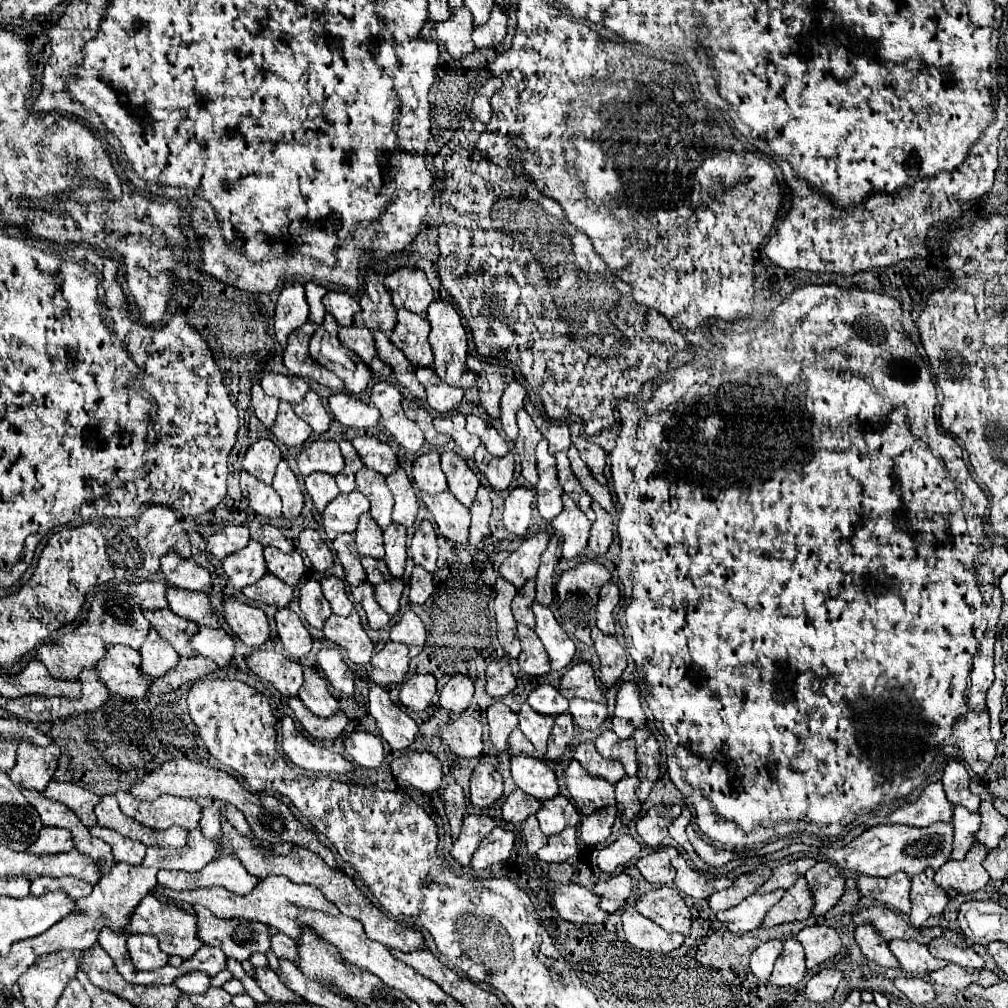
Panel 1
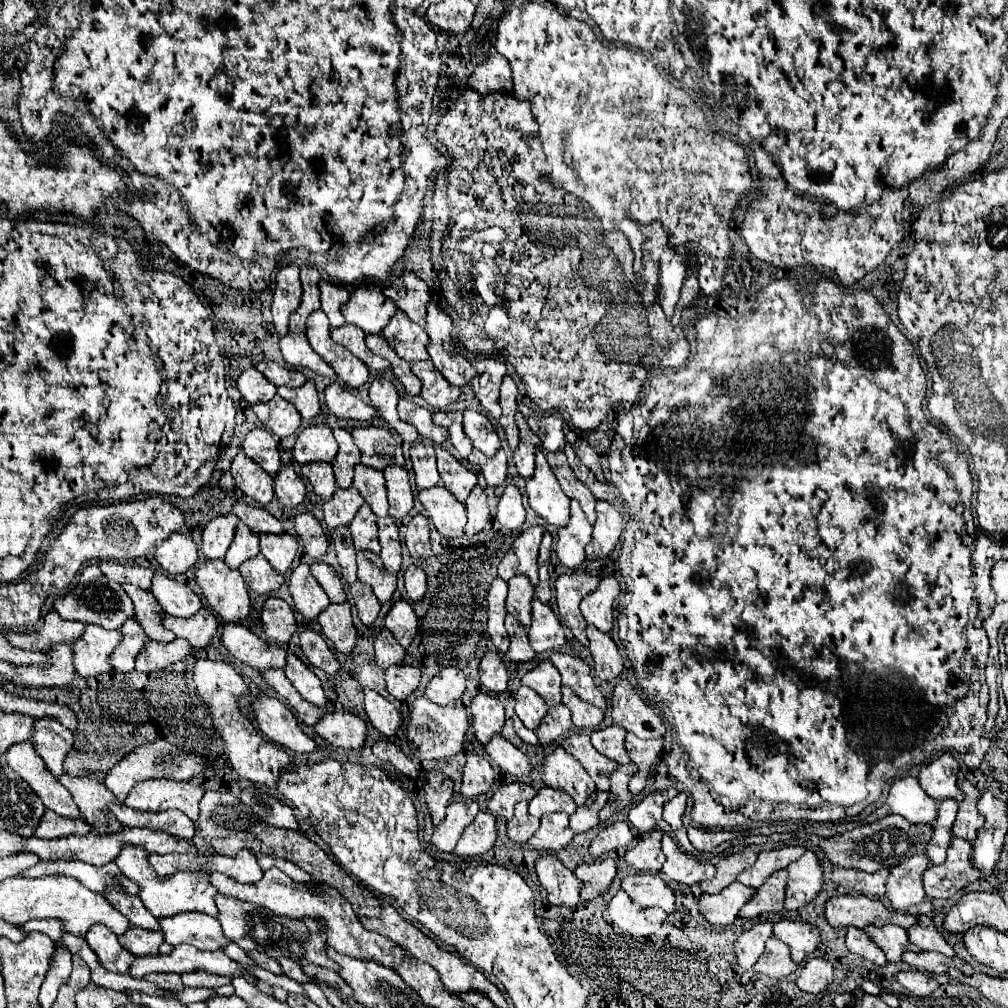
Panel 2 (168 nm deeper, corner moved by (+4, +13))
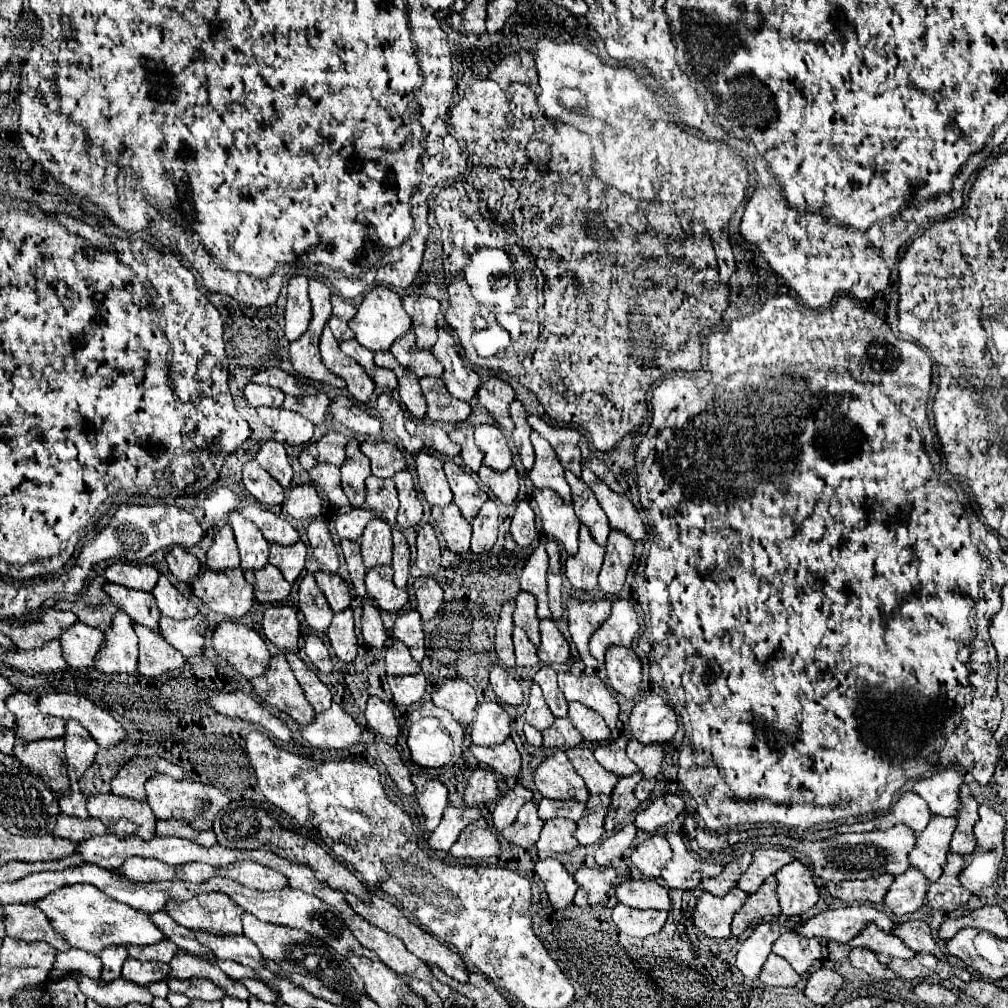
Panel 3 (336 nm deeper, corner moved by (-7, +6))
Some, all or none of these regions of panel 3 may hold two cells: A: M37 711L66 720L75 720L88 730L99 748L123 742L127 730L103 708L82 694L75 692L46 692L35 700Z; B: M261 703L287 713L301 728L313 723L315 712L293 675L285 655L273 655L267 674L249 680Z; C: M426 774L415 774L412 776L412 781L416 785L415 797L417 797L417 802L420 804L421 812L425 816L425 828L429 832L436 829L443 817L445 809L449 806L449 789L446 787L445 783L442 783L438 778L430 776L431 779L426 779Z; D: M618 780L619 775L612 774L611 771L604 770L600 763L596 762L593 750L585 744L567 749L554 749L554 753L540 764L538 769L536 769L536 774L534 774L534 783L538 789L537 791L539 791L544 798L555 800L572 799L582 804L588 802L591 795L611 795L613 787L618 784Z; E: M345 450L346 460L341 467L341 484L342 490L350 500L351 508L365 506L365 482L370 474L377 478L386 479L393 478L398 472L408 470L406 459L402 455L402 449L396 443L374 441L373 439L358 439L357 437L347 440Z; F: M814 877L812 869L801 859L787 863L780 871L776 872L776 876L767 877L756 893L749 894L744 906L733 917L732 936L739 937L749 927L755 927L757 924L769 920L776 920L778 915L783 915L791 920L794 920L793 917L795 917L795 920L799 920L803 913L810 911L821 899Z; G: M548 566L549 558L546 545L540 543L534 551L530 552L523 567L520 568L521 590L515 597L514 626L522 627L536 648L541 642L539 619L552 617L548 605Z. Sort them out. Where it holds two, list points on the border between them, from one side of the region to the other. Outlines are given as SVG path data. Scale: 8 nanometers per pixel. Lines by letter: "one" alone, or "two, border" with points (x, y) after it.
A: one
B: one
C: one
D: two, border (565, 749), (566, 757), (583, 779), (584, 785), (591, 794)
E: two, border (360, 439), (359, 448), (369, 462), (371, 473)
F: two, border (775, 876), (776, 898), (782, 914)
G: two, border (520, 590), (526, 590), (535, 598), (536, 613), (539, 618)

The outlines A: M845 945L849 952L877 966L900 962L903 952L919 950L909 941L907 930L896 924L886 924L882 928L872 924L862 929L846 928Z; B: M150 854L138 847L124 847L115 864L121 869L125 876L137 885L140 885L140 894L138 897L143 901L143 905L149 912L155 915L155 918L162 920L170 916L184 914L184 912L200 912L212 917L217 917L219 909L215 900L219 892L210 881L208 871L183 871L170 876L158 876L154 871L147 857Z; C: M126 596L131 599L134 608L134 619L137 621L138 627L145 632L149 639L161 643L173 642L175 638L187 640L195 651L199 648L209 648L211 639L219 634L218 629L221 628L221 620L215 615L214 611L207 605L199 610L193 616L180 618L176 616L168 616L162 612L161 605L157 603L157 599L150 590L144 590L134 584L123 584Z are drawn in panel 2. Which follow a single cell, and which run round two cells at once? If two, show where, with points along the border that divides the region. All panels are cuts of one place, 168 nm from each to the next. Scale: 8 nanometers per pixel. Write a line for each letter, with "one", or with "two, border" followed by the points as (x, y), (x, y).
A: two, border (862, 928), (862, 931), (880, 949), (888, 961)
B: one
C: two, border (166, 615), (161, 622), (176, 637)

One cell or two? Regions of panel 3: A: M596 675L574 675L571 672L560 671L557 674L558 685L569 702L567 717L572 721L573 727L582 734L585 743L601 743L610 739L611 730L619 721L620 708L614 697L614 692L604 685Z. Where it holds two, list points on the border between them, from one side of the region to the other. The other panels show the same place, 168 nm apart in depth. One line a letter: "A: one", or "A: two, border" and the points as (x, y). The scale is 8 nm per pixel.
A: two, border (569, 702), (581, 702), (592, 708), (603, 719), (610, 730)

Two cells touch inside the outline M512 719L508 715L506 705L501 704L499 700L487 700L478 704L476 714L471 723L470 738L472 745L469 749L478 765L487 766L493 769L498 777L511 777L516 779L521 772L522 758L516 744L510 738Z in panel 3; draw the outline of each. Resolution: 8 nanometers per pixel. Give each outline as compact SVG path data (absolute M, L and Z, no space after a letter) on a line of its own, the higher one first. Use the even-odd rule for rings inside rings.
M499 700L478 704L469 734L472 744L484 747L500 745L510 738L511 722L506 705Z
M512 738L505 739L500 745L479 746L470 745L469 749L478 765L493 769L498 777L511 777L516 779L521 772L522 758Z

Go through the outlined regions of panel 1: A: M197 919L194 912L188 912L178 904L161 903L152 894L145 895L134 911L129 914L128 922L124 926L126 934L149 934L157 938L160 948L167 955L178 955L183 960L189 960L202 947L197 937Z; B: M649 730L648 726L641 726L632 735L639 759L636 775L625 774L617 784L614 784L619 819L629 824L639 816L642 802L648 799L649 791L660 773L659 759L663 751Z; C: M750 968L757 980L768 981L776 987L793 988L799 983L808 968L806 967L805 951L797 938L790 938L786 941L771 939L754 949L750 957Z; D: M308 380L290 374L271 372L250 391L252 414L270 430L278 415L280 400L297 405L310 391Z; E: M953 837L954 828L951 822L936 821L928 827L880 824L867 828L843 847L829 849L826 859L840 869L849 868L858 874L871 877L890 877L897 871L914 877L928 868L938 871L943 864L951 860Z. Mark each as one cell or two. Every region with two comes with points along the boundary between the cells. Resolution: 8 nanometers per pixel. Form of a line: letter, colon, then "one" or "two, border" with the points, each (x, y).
A: one
B: two, border (636, 775), (639, 781), (635, 794), (641, 802)
C: two, border (784, 941), (781, 952), (768, 976), (768, 980)
D: two, border (260, 384), (259, 386), (266, 394), (275, 396), (279, 400)
E: one

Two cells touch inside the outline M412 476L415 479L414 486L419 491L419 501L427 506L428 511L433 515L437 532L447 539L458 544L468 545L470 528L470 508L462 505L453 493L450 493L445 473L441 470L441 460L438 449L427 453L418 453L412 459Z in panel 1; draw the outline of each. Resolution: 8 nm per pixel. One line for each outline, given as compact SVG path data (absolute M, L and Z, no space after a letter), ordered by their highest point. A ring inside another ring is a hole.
M438 449L424 454L418 453L413 457L412 465L412 476L417 491L433 494L447 490L448 484L445 473L441 470Z
M448 488L440 493L419 492L418 495L433 515L437 532L453 542L468 545L470 508L462 505Z

